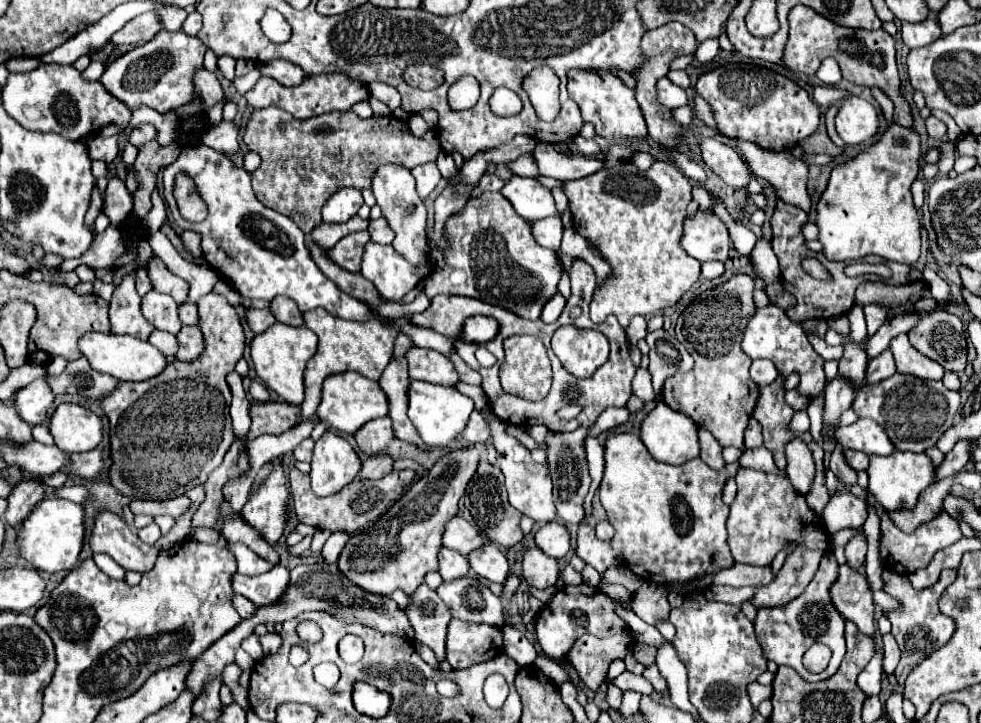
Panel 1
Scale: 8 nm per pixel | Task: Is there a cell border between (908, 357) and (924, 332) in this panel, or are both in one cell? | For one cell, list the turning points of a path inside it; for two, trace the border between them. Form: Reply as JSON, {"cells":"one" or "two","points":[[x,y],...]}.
{"cells":"two","points":[[907,334],[911,345],[919,353],[936,361],[946,371]]}

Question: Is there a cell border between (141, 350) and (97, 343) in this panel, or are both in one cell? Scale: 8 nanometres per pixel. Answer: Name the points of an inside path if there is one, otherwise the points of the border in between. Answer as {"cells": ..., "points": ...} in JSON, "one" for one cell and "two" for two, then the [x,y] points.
{"cells":"one","points":[[119,352]]}

